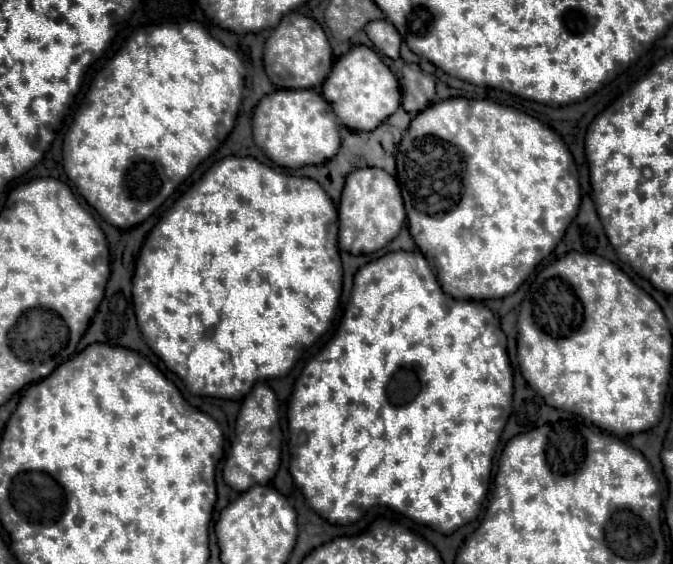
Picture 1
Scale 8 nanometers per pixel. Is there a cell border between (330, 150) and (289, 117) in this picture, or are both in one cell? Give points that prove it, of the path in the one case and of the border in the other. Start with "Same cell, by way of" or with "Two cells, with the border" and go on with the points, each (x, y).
Same cell, by way of (296, 119)

